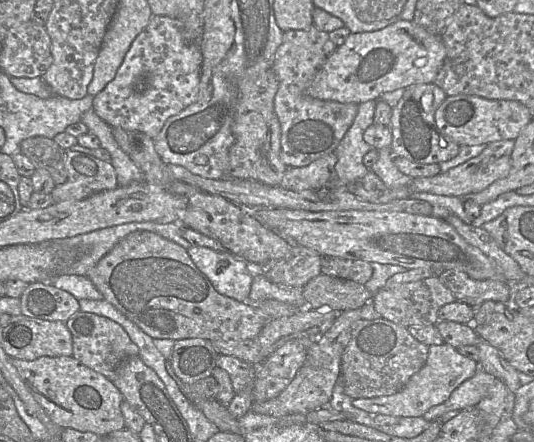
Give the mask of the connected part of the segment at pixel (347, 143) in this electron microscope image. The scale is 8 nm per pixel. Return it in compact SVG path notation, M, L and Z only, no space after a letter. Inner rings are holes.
M377 100L358 104L357 115L340 141L336 150L335 171L339 182L346 187L353 186L370 170L363 163L364 155L373 149L364 140L365 130L374 124Z

